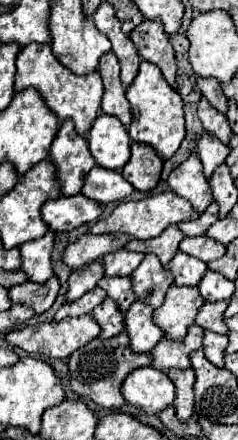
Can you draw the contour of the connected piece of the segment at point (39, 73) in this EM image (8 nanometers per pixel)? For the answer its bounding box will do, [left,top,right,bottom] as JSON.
[16,44,104,134]

